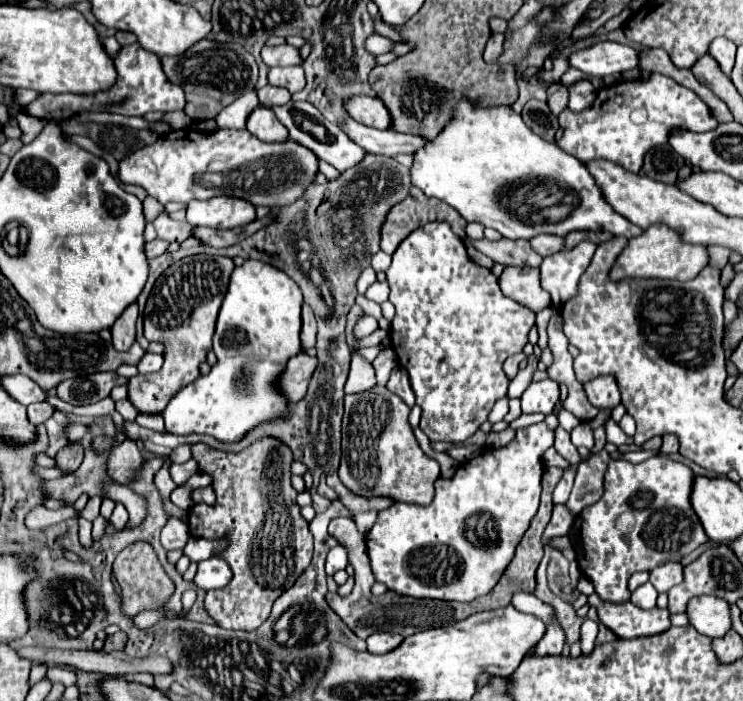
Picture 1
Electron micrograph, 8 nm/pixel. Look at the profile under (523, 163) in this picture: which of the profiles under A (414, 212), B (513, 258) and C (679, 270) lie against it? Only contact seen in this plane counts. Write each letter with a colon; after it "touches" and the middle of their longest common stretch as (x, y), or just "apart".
A: touches (441, 201)
B: touches (515, 238)
C: touches (636, 235)

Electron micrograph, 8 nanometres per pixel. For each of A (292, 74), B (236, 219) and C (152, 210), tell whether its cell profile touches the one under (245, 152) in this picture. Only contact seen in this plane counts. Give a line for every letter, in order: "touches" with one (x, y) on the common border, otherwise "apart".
A: apart
B: touches (224, 194)
C: touches (156, 200)

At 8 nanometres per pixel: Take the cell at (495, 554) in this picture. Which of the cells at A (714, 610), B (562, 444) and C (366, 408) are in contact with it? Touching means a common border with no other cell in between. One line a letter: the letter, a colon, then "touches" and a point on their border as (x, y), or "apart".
A: apart
B: touches (553, 437)
C: touches (417, 502)

